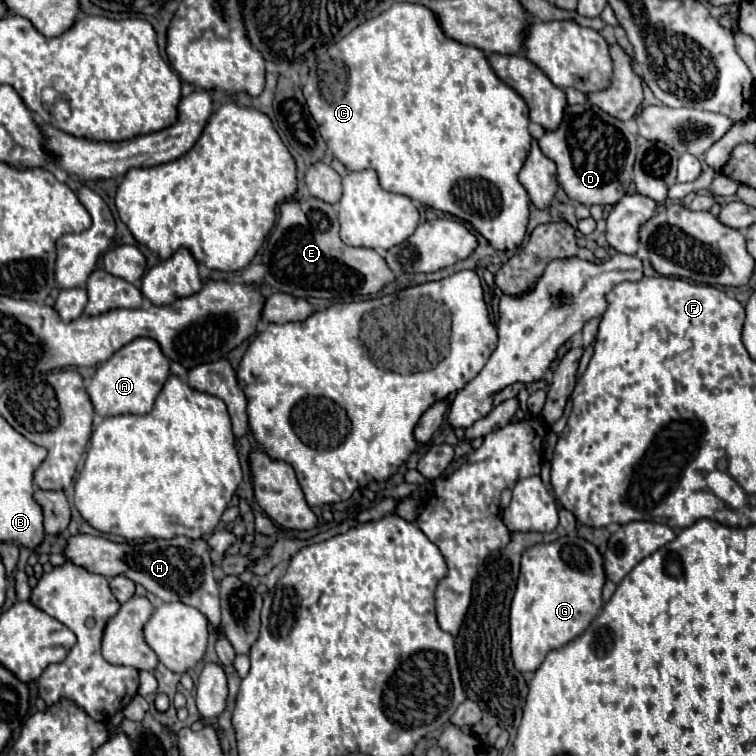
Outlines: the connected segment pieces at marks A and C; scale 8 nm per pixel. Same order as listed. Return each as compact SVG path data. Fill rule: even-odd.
M139 337L121 347L117 353L113 353L111 359L107 359L97 367L87 387L87 393L91 397L95 413L99 413L101 417L125 413L143 415L149 413L149 409L153 407L153 401L161 391L161 385L167 381L167 377L169 377L169 361L161 353L157 341Z
M397 3L397 5L391 5L385 13L379 13L377 17L361 23L357 29L353 29L353 33L345 35L337 45L333 45L331 57L317 63L317 67L309 73L307 83L303 85L303 95L309 105L309 111L313 113L313 119L317 121L319 129L321 129L321 135L325 137L327 147L347 169L377 171L379 185L385 191L407 195L423 205L435 207L443 213L451 213L451 215L459 217L461 221L471 223L495 249L505 251L505 249L515 249L521 245L525 231L527 231L527 219L529 219L529 195L527 195L525 187L519 183L517 175L521 171L521 165L523 165L523 161L529 153L529 145L531 145L531 135L527 131L527 125L529 125L527 105L519 93L509 89L509 85L505 85L495 75L495 71L491 69L491 65L487 61L487 55L481 49L463 45L463 43L447 37L439 25L437 15L431 9L427 9L423 5L413 5L413 3Z

